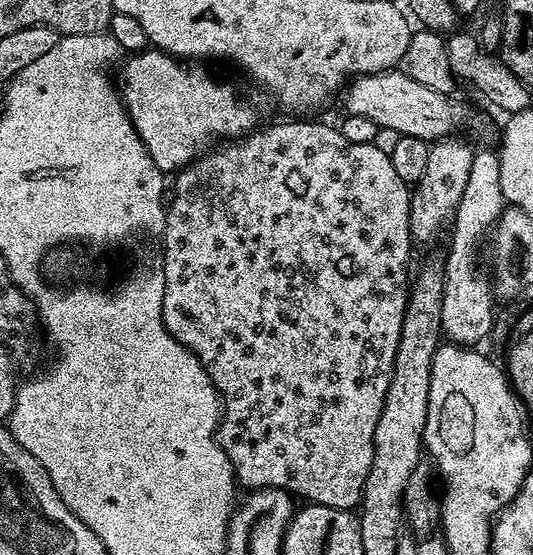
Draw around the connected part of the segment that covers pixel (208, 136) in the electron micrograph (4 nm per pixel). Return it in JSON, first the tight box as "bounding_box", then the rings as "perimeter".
{"bounding_box":[121,47,257,175],"perimeter":[[[148,47],[144,49],[142,53],[132,53],[122,62],[123,85],[121,81],[121,100],[123,106],[127,108],[127,114],[130,115],[131,121],[135,125],[135,130],[139,132],[141,143],[145,143],[145,151],[149,151],[153,163],[157,163],[157,167],[164,175],[171,175],[178,170],[184,169],[185,166],[191,164],[191,162],[194,161],[196,157],[200,156],[212,143],[218,142],[220,139],[238,139],[256,128],[257,122],[255,122],[254,107],[251,106],[249,102],[242,101],[242,99],[239,98],[238,91],[235,90],[229,82],[222,81],[219,77],[214,77],[203,65],[206,64],[192,63],[187,59],[176,59],[172,57],[171,54],[164,53],[162,49],[156,49],[154,47]]]}

